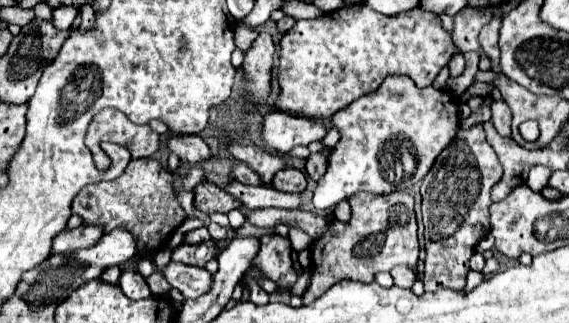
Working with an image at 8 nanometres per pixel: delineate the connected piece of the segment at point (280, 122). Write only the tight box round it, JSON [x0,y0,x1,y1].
[260,112,328,154]

